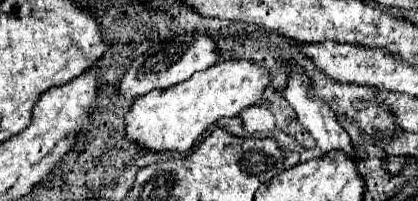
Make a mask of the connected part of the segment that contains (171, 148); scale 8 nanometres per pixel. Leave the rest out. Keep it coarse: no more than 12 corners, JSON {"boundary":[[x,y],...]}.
{"boundary":[[223,60],[137,98],[125,138],[179,152],[253,106],[269,72]]}

